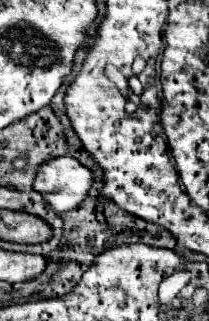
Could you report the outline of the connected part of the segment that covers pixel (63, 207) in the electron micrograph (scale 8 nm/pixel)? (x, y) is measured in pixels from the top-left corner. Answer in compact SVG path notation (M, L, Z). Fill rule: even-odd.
M64 154L40 164L34 190L44 196L54 212L68 212L76 208L92 186L92 172L76 158Z

